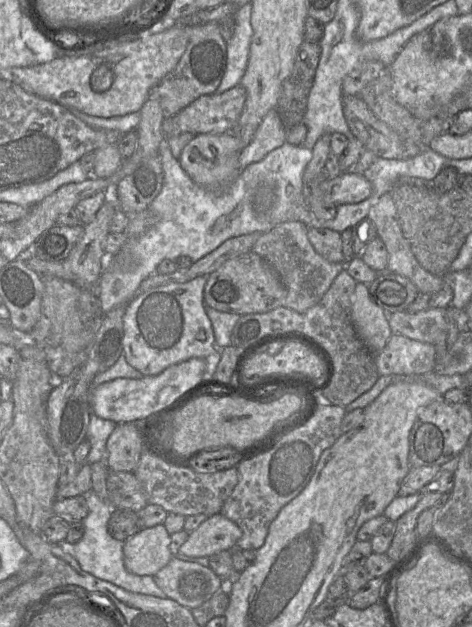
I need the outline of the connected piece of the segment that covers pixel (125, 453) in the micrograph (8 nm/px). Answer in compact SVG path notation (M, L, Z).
M133 423L118 424L106 443L107 452L105 460L109 470L116 472L134 472L143 450L143 436L144 434L141 428L138 429Z

